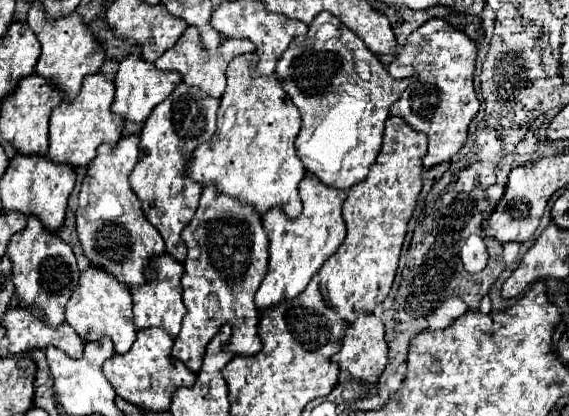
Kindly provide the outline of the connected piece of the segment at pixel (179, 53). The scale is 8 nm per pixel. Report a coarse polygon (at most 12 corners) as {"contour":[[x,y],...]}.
{"contour":[[188,26],[156,66],[214,98],[226,90],[226,66],[254,52],[250,40],[226,38],[218,52]]}

